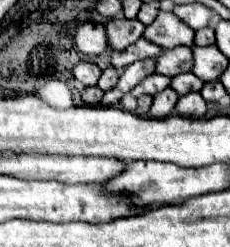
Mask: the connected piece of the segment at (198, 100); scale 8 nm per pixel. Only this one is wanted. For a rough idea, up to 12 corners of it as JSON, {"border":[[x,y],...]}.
{"border":[[199,92],[179,98],[175,112],[187,118],[203,118],[207,104]]}

